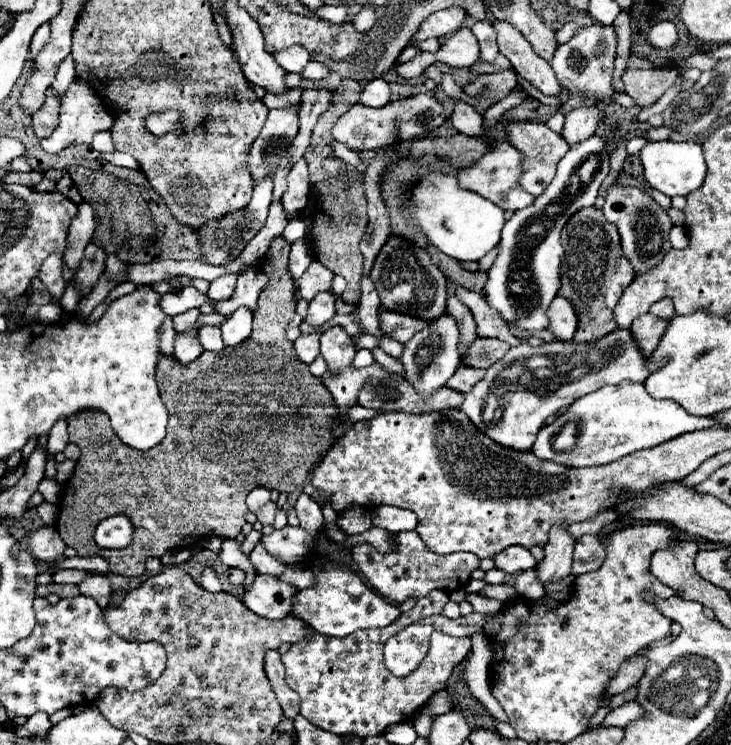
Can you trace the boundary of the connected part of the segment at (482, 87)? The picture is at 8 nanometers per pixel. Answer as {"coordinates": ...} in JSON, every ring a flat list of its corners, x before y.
{"coordinates":[[500,71,494,75,482,75,478,81,468,83,462,89,466,91,466,95,486,95,486,99,476,107,478,113,484,113,490,103,506,97,516,87,516,83,516,71]]}

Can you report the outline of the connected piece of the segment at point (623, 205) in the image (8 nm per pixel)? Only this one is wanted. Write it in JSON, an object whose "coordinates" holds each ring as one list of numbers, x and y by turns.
{"coordinates":[[616,183,606,193,606,203,602,207,604,217,618,227,620,239,622,239,622,253,632,263,632,269,636,275,646,275,656,267,664,255,672,249,670,245,670,229,672,221,666,215,666,211,648,195,634,187,618,187]]}

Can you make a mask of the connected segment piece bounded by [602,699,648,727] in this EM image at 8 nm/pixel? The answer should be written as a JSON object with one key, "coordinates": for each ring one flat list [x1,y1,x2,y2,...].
{"coordinates":[[634,699,634,701,626,701,624,705,620,705,614,711,610,711,606,715,606,719,602,721,602,725,608,725,608,727,626,727,626,725,630,725,636,719,644,719,644,715,648,715,646,709]]}

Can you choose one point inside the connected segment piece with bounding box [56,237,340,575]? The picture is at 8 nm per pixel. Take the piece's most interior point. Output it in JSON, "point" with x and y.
{"point":[253,415]}

